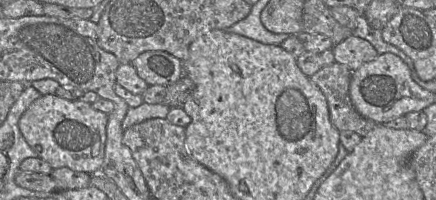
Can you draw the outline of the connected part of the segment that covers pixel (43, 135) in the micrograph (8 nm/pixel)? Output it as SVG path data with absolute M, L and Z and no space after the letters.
M56 94L41 95L33 101L19 119L19 130L28 145L36 152L37 157L46 161L52 169L67 167L73 171L90 175L101 174L106 145L108 117L96 110L91 104L83 101L63 99Z

